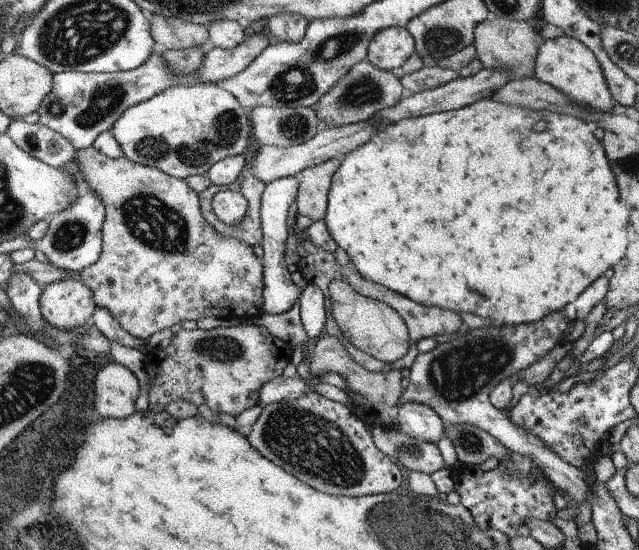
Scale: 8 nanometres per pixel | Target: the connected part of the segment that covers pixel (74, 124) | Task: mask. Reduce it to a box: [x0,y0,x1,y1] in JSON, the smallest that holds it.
[38,52,183,150]

